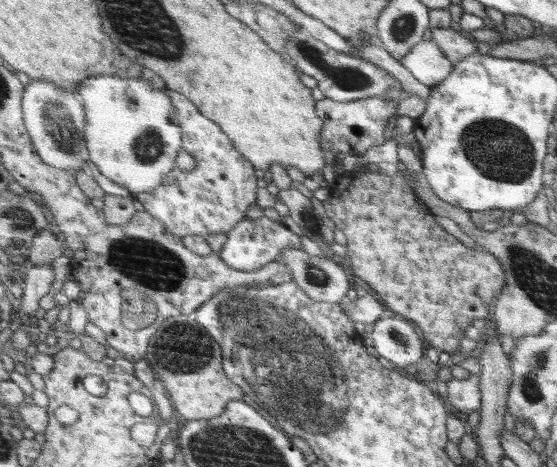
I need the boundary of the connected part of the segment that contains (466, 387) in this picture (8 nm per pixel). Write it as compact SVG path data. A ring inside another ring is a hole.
M477 375L468 379L453 378L447 383L447 402L457 413L470 414L480 410L480 387Z

